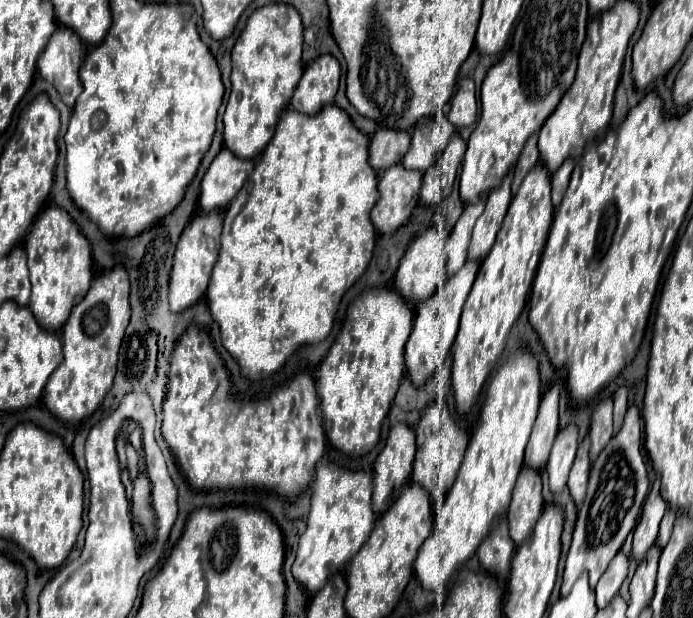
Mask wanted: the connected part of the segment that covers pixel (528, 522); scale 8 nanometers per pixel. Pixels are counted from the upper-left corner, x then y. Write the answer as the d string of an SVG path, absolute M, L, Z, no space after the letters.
M522 468L512 492L512 502L508 508L508 526L510 536L516 546L520 546L526 536L532 532L540 512L542 512L542 482L536 470Z

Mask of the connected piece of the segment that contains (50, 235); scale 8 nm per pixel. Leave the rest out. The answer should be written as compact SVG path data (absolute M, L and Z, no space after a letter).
M48 206L34 220L26 236L24 248L28 254L28 270L32 282L32 296L28 306L42 328L58 332L68 320L72 306L80 302L90 288L92 282L90 242L84 238L78 224L70 218L66 210L58 206Z

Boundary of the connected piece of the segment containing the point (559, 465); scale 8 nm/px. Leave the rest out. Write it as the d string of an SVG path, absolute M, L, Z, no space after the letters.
M568 424L564 430L560 430L560 436L556 436L556 444L552 446L546 464L546 470L550 474L550 490L554 494L566 486L576 448L578 448L578 428L576 424Z

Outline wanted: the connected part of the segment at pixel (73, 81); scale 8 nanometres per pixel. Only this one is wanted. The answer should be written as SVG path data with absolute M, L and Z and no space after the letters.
M58 26L38 60L38 72L42 74L42 78L54 84L54 88L60 92L62 102L70 108L82 92L82 84L78 78L82 56L84 44L76 36L76 32Z

